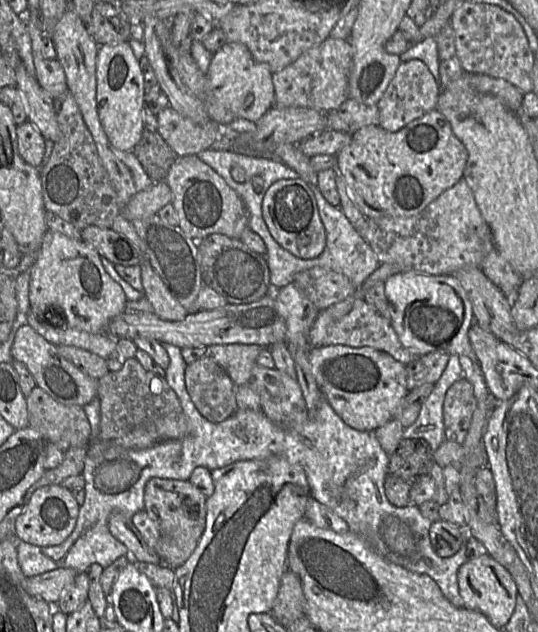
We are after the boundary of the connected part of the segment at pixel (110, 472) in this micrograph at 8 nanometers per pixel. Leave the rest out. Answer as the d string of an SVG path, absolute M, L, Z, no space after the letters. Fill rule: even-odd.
M171 344L163 345L169 356L164 378L177 395L186 415L187 435L181 439L158 441L140 450L98 441L99 401L96 398L85 405L91 425L90 441L92 438L94 441L88 446L85 467L81 473L85 479L85 499L80 506L75 528L63 543L56 546L42 547L17 541L17 560L25 577L60 568L84 573L92 564L106 568L118 558L130 556L127 547L110 533L108 520L112 513L122 513L131 518L144 510L144 490L151 478L188 480L197 467L212 471L240 460L281 456L303 468L310 496L346 521L350 530L361 536L376 553L409 571L429 576L454 606L463 607L457 574L460 566L469 560L465 545L453 556L438 556L429 537L433 521L421 514L419 506L409 504L397 507L390 503L385 494L390 456L373 432L359 431L347 425L324 398L314 415L302 426L293 428L276 425L262 410L249 409L237 410L220 423L209 422L199 413L186 390L187 364L181 349Z

